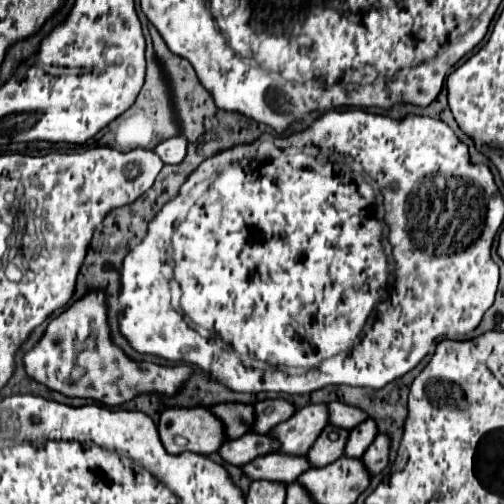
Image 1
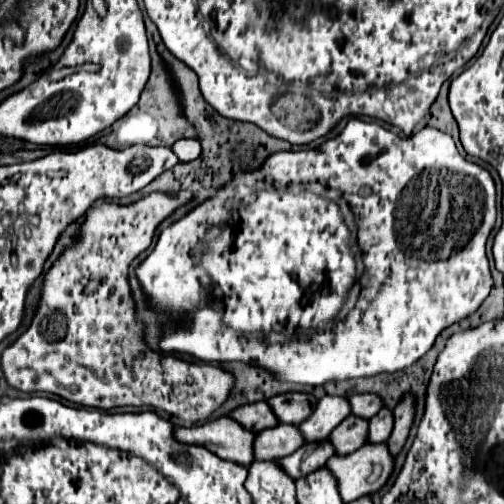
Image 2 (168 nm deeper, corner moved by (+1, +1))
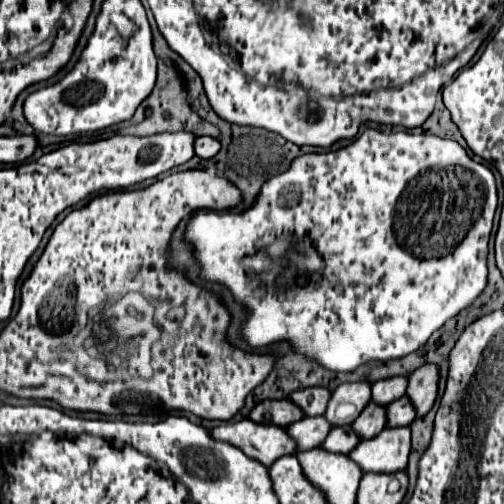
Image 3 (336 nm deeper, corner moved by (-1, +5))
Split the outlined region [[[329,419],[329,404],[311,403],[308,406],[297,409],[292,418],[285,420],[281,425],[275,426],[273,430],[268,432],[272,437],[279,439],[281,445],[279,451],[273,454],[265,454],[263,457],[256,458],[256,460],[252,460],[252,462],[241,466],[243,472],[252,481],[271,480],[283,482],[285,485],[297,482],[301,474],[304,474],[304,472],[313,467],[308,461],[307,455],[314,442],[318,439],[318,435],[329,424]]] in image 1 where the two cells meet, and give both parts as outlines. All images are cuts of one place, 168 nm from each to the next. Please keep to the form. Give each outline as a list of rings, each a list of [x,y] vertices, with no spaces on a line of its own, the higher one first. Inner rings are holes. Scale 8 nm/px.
[[[309,404],[297,409],[292,418],[275,426],[268,434],[279,439],[279,452],[293,455],[308,455],[324,427],[329,424],[329,404]]]
[[[276,451],[265,454],[252,462],[241,466],[243,472],[254,480],[271,480],[283,482],[285,485],[297,482],[298,477],[313,466],[307,455],[293,455]]]

